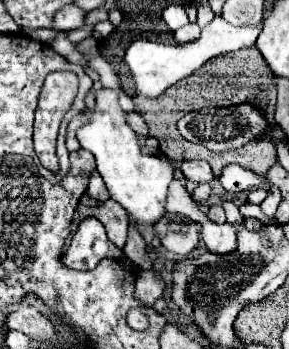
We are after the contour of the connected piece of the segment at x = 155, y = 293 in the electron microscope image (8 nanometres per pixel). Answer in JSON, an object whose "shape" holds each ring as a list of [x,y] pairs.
{"shape":[[[142,269],[136,279],[136,291],[134,291],[142,307],[154,307],[154,303],[162,297],[162,293],[164,293],[164,279],[160,279],[152,269],[148,271]]]}

